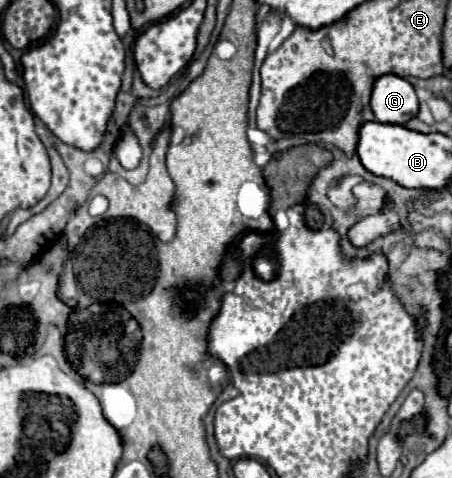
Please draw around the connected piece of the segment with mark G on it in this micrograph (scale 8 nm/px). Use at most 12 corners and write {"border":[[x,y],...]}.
{"border":[[396,75],[374,83],[380,123],[406,125],[418,113],[414,87]]}

